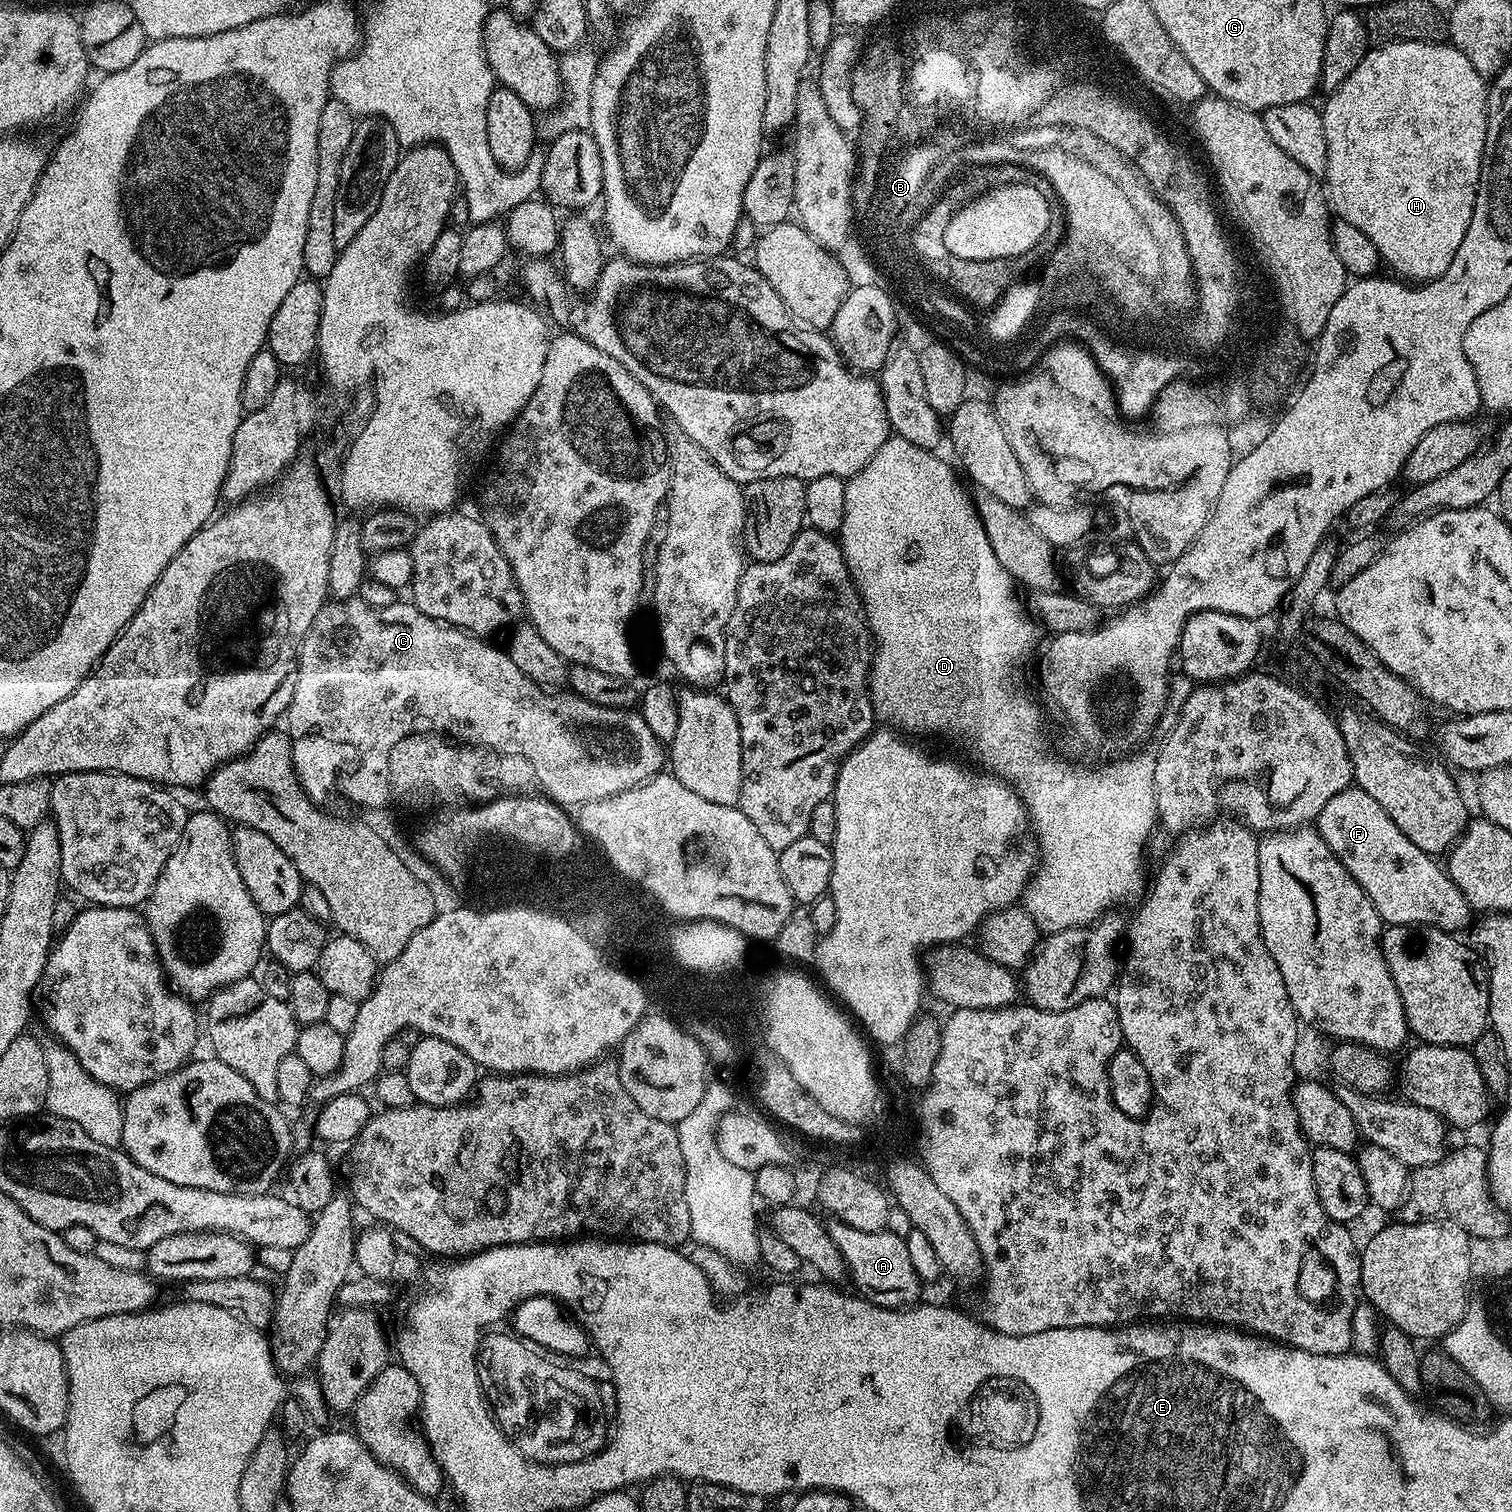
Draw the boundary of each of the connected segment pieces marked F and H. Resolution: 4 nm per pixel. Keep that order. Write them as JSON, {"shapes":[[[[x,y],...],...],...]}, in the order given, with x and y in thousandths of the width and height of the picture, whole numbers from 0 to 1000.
{"shapes":[[[[893,520],[874,533],[872,540],[869,543],[873,553],[880,560],[880,562],[883,565],[888,573],[901,586],[901,589],[906,594],[906,597],[911,602],[913,609],[916,612],[919,611],[936,611],[937,612],[944,612],[946,614],[953,614],[955,616],[966,618],[974,610],[975,601],[971,599],[967,589],[962,586],[962,583],[958,581],[957,576],[949,571],[950,570],[946,565],[941,563],[935,560],[933,555],[920,543],[919,538],[914,536],[911,530],[901,524],[897,520]]],[[[925,28],[905,31],[901,41],[896,44],[893,52],[884,58],[878,64],[878,67],[874,69],[877,86],[877,112],[875,118],[877,120],[880,137],[886,145],[893,147],[893,149],[898,149],[898,152],[901,152],[901,155],[903,155],[903,157],[909,160],[913,173],[917,177],[919,175],[924,180],[921,180],[924,183],[937,185],[934,187],[944,187],[955,183],[956,179],[959,179],[959,173],[962,173],[962,168],[964,168],[964,163],[967,163],[967,157],[970,157],[970,152],[975,142],[976,126],[979,124],[979,110],[984,85],[984,60],[982,51],[979,50],[978,46],[972,44],[970,36],[961,32],[960,28]]]]}

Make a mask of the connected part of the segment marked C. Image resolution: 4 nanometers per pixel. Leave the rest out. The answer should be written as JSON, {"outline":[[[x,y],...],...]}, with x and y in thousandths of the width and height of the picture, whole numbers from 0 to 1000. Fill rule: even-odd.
{"outline":[[[233,396],[227,398],[217,398],[208,409],[202,422],[198,426],[198,437],[197,438],[197,451],[194,454],[194,462],[189,472],[189,483],[192,489],[196,487],[212,487],[212,503],[220,505],[225,511],[224,526],[228,530],[235,526],[233,532],[239,535],[259,535],[259,532],[271,532],[272,534],[292,535],[294,533],[320,532],[331,526],[358,526],[372,533],[383,533],[411,525],[423,519],[427,519],[432,513],[437,513],[440,505],[440,495],[434,487],[433,483],[427,479],[423,470],[414,468],[396,467],[388,462],[376,456],[363,456],[354,452],[340,438],[337,438],[333,428],[327,429],[322,423],[313,421],[306,415],[300,415],[298,413],[292,413],[286,410],[272,398],[263,398],[261,401],[248,402],[242,397]]]}

